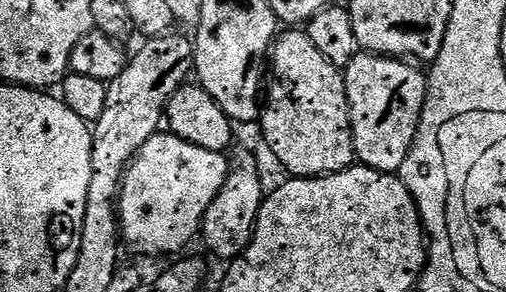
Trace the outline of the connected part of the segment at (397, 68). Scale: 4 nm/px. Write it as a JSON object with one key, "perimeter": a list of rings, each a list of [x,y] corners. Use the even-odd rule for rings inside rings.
{"perimeter":[[[359,51],[344,70],[354,155],[367,168],[397,173],[412,150],[426,101],[428,76],[417,63]]]}

